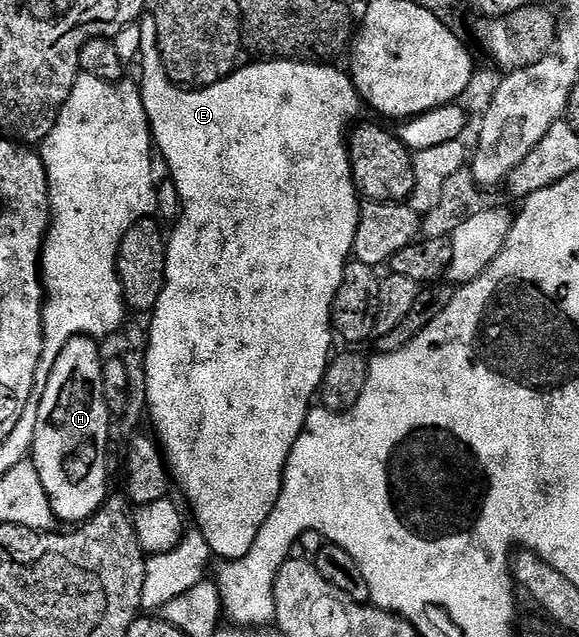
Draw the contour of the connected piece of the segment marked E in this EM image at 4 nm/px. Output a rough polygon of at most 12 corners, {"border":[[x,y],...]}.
{"border":[[141,19],[182,215],[148,418],[248,556],[360,220],[334,64],[203,90]]}

